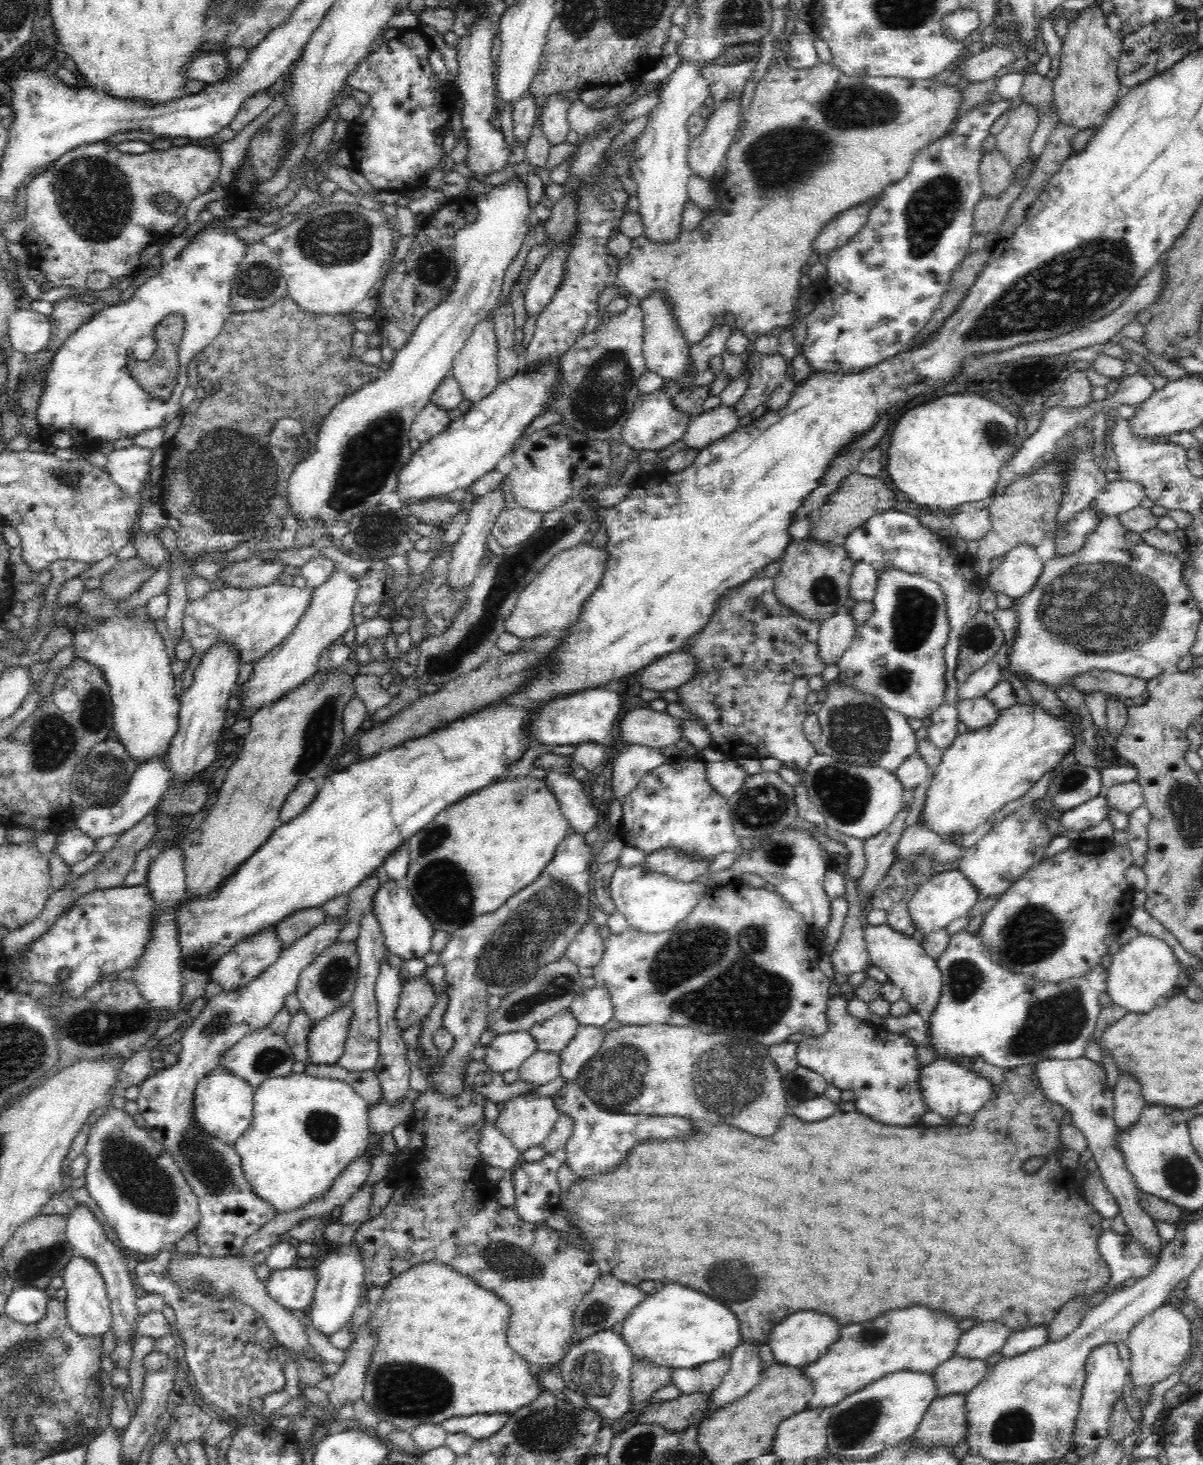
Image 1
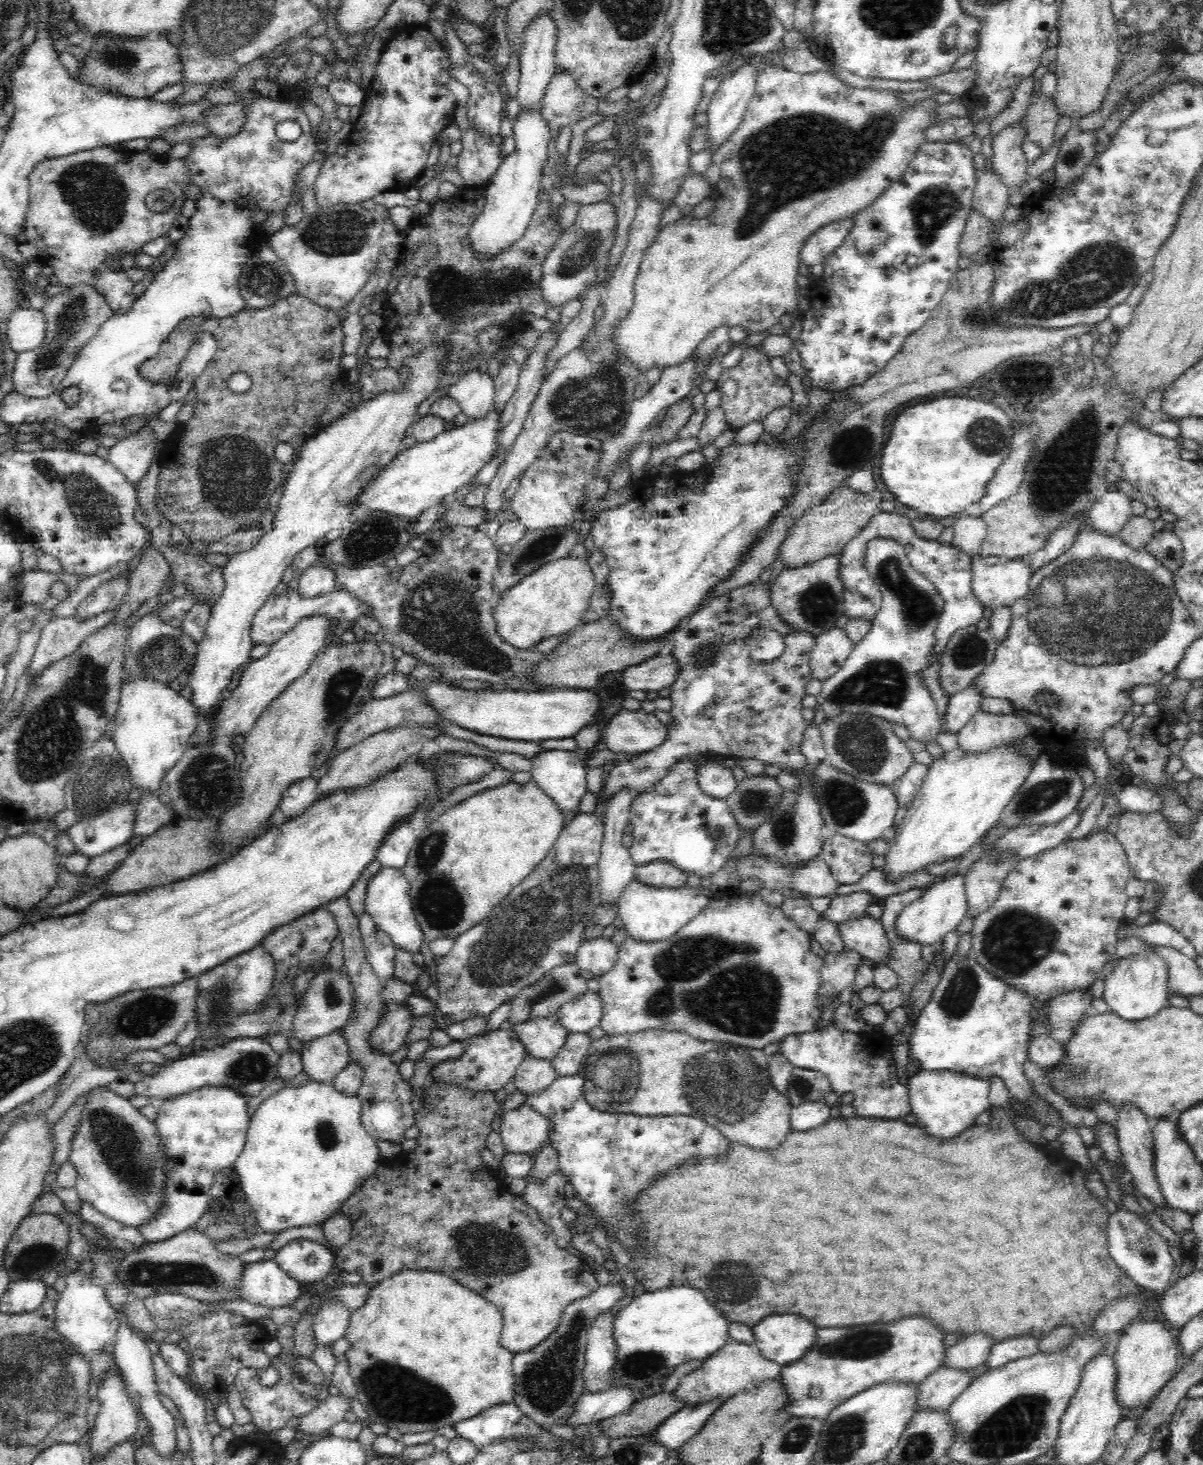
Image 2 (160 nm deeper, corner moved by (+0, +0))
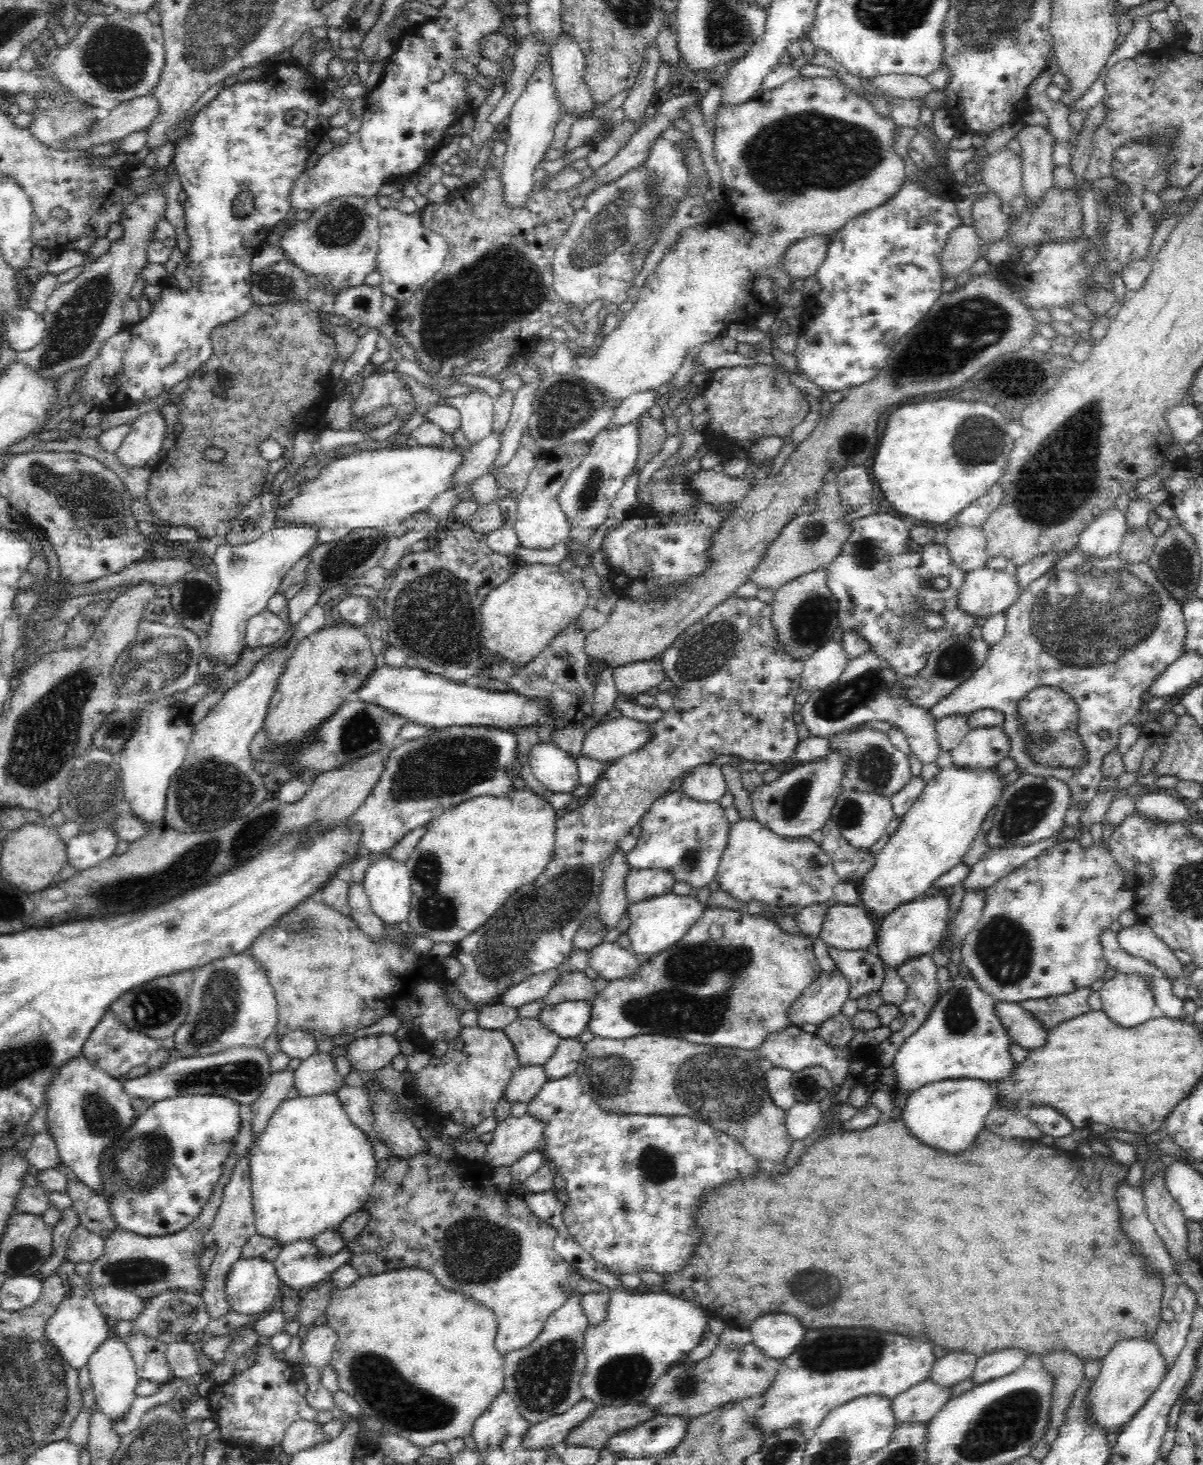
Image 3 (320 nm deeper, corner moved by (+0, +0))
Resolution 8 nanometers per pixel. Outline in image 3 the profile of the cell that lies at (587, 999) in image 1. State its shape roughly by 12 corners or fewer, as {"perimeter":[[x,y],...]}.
{"perimeter":[[590,1001],[544,1004],[537,1019],[561,1039],[576,1039]]}

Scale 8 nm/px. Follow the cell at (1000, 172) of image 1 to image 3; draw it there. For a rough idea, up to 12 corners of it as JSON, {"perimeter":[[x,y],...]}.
{"perimeter":[[982,194],[971,207],[970,227],[983,252],[1005,237],[1000,199]]}

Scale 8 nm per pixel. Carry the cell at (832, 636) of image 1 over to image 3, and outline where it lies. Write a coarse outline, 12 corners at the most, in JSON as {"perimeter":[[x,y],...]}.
{"perimeter":[[830,639],[803,660],[801,691],[812,694],[840,678],[849,661]]}

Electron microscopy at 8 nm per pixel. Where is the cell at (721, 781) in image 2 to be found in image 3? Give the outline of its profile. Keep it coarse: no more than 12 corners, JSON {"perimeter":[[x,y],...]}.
{"perimeter":[[698,765],[682,780],[697,801],[718,801],[726,792],[720,767]]}

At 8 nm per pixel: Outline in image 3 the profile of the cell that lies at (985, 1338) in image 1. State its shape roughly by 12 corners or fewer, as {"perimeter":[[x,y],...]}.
{"perimeter":[[966,1352],[946,1354],[928,1378],[952,1388],[971,1378],[978,1358]]}

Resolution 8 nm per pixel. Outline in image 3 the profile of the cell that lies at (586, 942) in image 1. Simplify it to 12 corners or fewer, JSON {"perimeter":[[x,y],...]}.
{"perimeter":[[604,941],[589,966],[608,981],[634,976],[639,959]]}

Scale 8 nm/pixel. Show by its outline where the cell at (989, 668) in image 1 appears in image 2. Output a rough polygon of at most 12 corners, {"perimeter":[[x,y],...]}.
{"perimeter":[[974,685],[949,696],[940,732],[957,734],[979,712]]}

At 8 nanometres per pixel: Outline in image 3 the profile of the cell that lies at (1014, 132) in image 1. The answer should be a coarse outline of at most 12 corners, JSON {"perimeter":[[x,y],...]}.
{"perimeter":[[1004,148],[988,157],[983,183],[1012,202],[1022,191],[1022,159]]}

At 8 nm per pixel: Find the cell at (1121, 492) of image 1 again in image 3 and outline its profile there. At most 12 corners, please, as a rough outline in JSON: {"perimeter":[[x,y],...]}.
{"perimeter":[[1118,507],[1097,516],[1075,547],[1083,556],[1116,555],[1126,533]]}

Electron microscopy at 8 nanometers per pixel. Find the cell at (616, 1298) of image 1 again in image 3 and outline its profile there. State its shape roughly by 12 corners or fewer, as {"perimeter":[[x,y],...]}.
{"perimeter":[[576,1290],[529,1346],[504,1387],[531,1425],[582,1398],[589,1326]]}

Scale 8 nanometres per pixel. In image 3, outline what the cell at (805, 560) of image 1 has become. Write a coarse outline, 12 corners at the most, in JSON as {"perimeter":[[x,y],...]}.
{"perimeter":[[826,569],[773,591],[776,642],[806,660],[841,628]]}

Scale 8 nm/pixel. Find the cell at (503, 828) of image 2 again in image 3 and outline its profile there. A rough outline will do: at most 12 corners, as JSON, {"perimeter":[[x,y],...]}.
{"perimeter":[[477,796],[405,862],[407,921],[458,944],[552,858],[555,809]]}

